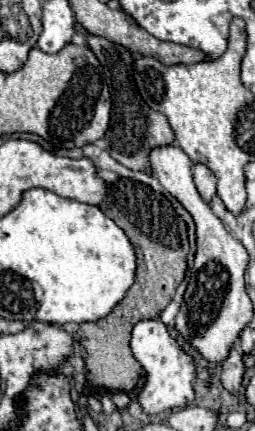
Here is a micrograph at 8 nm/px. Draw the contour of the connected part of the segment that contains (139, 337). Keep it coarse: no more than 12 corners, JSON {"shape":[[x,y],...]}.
{"shape":[[140,320],[130,348],[146,370],[146,414],[194,402],[196,364],[168,326]]}

